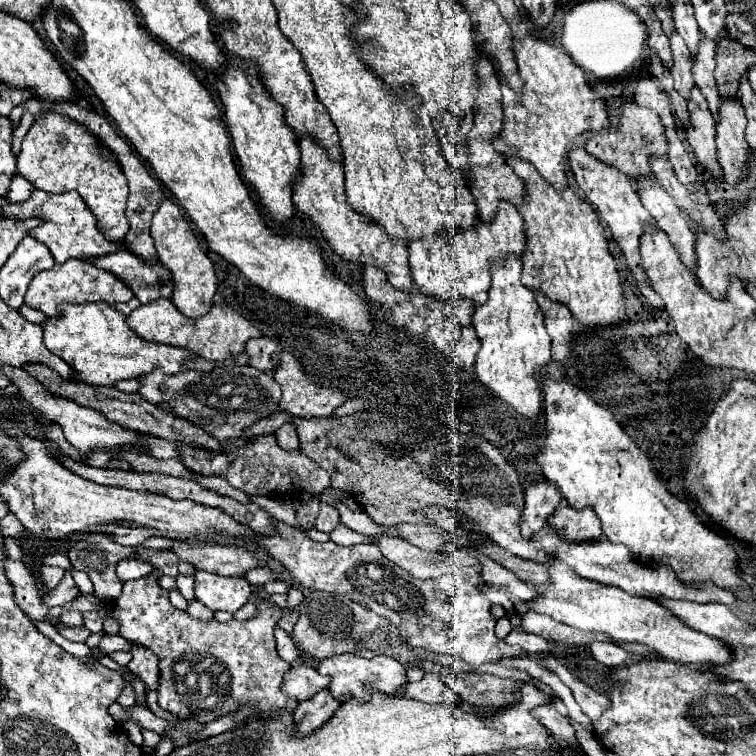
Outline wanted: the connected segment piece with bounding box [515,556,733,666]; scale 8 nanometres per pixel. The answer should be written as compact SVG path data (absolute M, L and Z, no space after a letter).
M551 556L545 562L549 582L535 586L537 596L529 602L515 602L515 610L519 614L537 612L549 614L553 620L563 622L571 628L603 632L617 644L643 644L647 646L657 658L675 660L683 664L697 664L697 666L725 666L733 660L733 652L715 636L707 636L703 632L695 632L683 620L673 616L673 612L661 606L657 600L647 600L641 596L629 596L621 588L597 584L593 580L585 580L577 576L563 560Z

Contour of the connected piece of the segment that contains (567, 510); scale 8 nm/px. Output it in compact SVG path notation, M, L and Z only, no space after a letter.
M559 506L549 518L547 518L551 528L557 528L557 532L561 532L561 536L565 536L565 540L597 540L601 536L601 522L599 516L595 514L593 508L573 508L573 506Z

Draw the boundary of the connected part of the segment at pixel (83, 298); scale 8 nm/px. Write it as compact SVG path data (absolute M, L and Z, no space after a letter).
M67 260L65 264L55 264L51 270L39 272L31 280L29 290L25 294L25 304L35 308L35 310L45 312L49 318L57 318L59 306L63 302L69 302L69 304L85 304L85 302L117 304L117 302L129 302L131 298L135 298L135 294L115 274L101 270L101 268L97 268L89 262L83 262L83 260Z

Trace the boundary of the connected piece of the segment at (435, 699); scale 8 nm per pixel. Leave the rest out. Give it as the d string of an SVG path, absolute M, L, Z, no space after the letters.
M429 672L419 682L407 684L405 694L413 696L417 700L429 702L429 704L439 704L439 702L459 704L461 702L461 698L451 688L447 688L447 684L439 672Z

